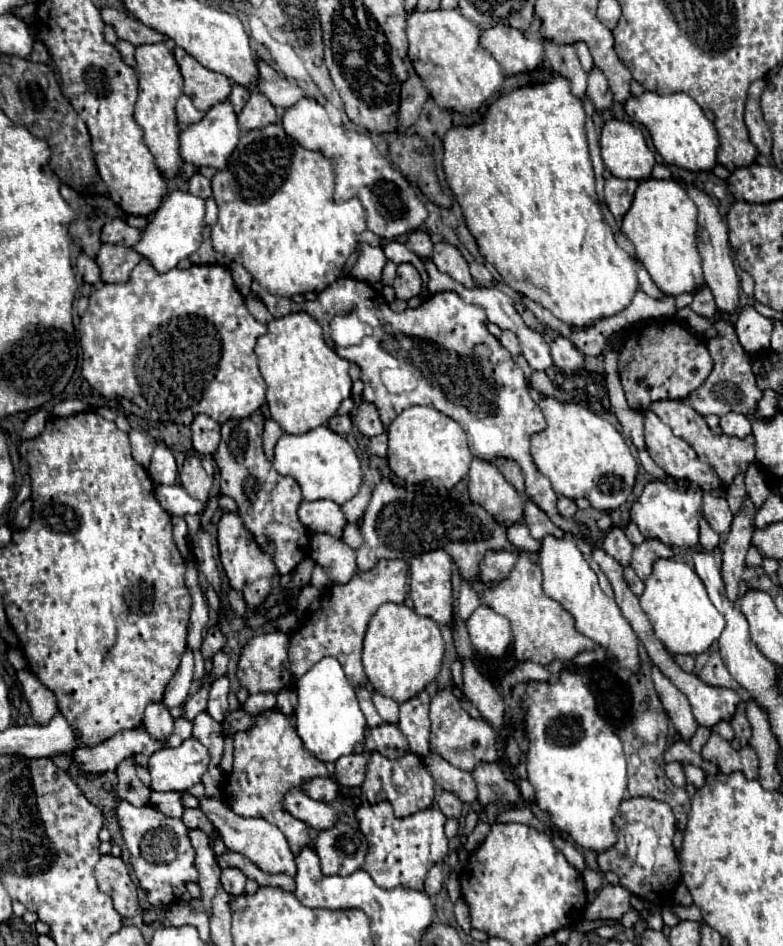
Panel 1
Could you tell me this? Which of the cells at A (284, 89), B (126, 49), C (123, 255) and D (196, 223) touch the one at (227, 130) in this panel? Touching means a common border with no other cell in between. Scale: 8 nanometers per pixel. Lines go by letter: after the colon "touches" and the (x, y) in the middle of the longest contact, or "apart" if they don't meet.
A: apart
B: apart
C: apart
D: apart

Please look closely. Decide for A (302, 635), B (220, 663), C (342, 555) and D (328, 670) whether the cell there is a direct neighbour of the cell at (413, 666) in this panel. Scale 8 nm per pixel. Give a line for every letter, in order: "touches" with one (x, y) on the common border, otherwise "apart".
A: touches (365, 632)
B: apart
C: apart
D: apart

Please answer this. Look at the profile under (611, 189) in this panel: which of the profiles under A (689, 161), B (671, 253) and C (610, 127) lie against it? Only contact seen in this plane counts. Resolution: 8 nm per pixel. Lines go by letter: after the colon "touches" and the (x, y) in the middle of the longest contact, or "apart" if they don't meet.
A: apart
B: touches (631, 204)
C: touches (625, 178)

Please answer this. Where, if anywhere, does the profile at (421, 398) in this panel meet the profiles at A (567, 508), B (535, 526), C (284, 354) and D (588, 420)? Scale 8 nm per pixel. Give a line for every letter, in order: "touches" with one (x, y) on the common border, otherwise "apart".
A: touches (558, 511)
B: touches (546, 515)
C: touches (312, 316)
D: touches (531, 454)

